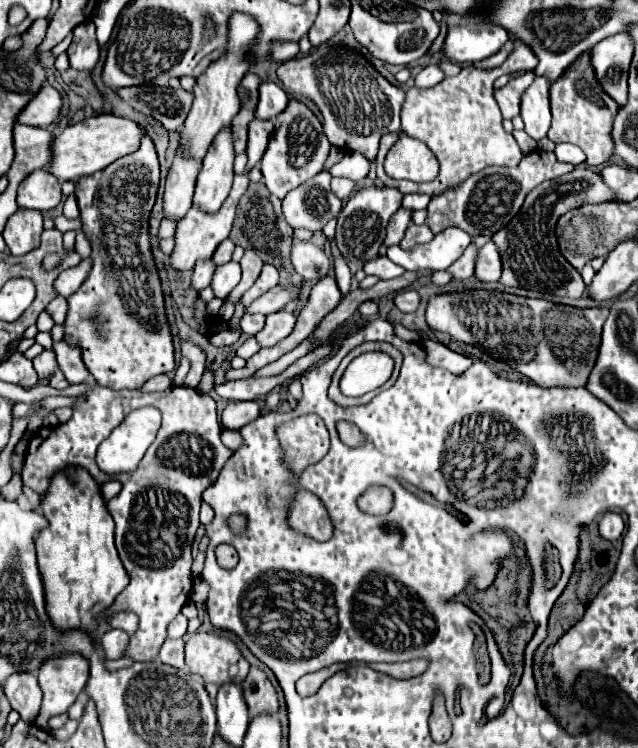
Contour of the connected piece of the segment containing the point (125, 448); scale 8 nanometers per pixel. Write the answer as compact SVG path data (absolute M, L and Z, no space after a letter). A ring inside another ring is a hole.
M145 406L145 408L137 408L133 410L113 432L107 440L101 442L99 450L97 450L97 464L101 470L113 474L113 472L127 472L137 468L141 456L145 454L145 450L149 448L149 444L155 440L157 428L161 426L161 412L153 406Z

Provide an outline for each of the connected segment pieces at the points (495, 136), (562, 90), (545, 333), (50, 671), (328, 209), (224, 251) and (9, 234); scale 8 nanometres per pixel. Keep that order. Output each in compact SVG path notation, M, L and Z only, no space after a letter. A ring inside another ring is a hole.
M517 42L513 52L509 54L509 58L497 68L479 70L475 66L465 66L457 76L445 78L443 82L439 82L433 88L415 88L415 86L409 88L407 98L401 108L401 128L407 136L425 140L425 144L431 148L431 152L437 156L437 160L441 164L439 176L437 176L437 180L427 182L427 184L413 184L411 180L389 178L383 170L383 160L385 160L385 154L389 152L389 148L397 142L397 134L385 134L381 138L379 154L375 158L377 178L385 186L397 188L403 194L421 192L421 194L437 196L487 166L517 166L521 162L523 154L521 154L521 148L515 142L513 134L507 134L503 130L503 117L499 112L497 102L495 102L495 96L493 96L493 82L503 74L532 71L537 64L538 59L535 52L527 44Z
M583 52L565 72L559 80L551 84L551 114L553 122L549 128L547 138L555 144L559 142L571 142L579 146L589 166L599 166L611 158L611 122L617 114L619 106L617 102L601 88L597 82L593 64L591 64L591 52Z
M495 290L435 294L429 298L425 310L429 328L447 332L451 338L465 344L473 344L491 358L509 364L541 388L585 386L589 368L593 368L597 358L601 326L607 314L607 306L575 308Z
M61 656L49 660L39 668L39 686L43 690L43 704L35 724L49 730L47 720L55 714L65 714L85 688L89 676L89 664L83 656ZM55 666L55 668L47 668Z
M323 170L317 174L317 178L301 184L301 188L295 188L293 192L289 192L289 196L283 198L283 216L291 228L305 228L315 234L321 232L331 218L337 218L337 214L341 212L341 200L331 192L329 182L331 176Z
M229 238L223 240L223 242L217 246L215 254L213 254L213 262L215 262L217 266L229 262L229 260L231 260L231 254L233 254L233 248L235 248L235 244L233 244Z
M19 208L9 220L3 230L3 238L7 248L13 256L23 256L37 248L39 238L43 232L43 216L41 212Z

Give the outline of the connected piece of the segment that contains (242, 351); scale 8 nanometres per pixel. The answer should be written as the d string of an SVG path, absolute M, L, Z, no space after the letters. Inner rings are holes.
M251 336L251 338L247 338L239 348L237 348L237 356L241 356L241 358L251 358L253 354L257 354L261 350L261 346L259 346L259 342L257 342L257 338L255 336Z

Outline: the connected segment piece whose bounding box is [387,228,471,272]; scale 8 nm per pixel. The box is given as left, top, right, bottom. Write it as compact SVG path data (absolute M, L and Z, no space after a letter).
M447 228L445 232L439 232L431 242L417 244L411 250L389 246L387 258L409 272L437 272L447 270L457 258L461 258L469 242L471 236L461 228Z

